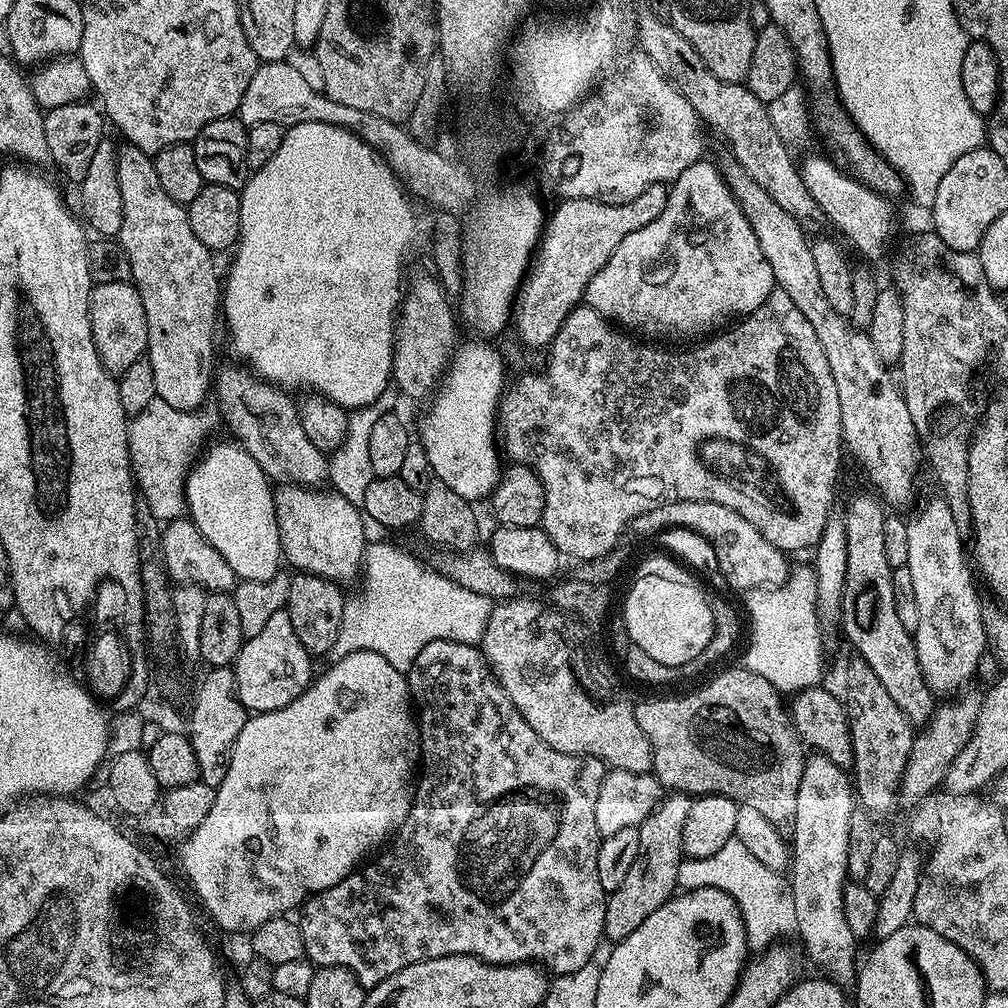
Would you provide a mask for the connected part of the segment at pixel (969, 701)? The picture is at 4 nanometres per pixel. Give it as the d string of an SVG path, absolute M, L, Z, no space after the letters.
M967 692L953 695L949 704L941 703L932 713L928 723L923 725L921 732L924 733L921 736L919 733L913 739L910 758L906 762L904 776L900 779L899 790L903 803L905 800L908 806L919 804L943 785L944 775L950 770L954 758L958 758L962 746L966 746L966 742L972 737L980 713L982 696L980 692Z

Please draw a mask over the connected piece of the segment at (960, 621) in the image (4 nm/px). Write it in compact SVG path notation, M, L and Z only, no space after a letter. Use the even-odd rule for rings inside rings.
M940 494L908 520L906 530L909 545L906 567L910 570L918 601L918 630L914 633L916 653L922 674L936 694L959 693L968 686L963 684L971 682L980 659L986 656L982 599L972 582L973 569L966 557L965 541L964 544L960 541L960 532L961 525L957 524L950 506Z

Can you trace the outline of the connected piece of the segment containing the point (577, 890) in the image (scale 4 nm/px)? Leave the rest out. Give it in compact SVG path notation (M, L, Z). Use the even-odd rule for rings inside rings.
M453 640L430 642L430 646L423 648L418 658L414 658L411 668L406 673L406 679L406 687L412 698L415 715L418 717L422 761L418 779L414 784L412 809L400 831L395 833L396 845L389 852L381 851L373 864L365 863L359 870L352 871L342 882L317 892L315 896L310 896L304 901L304 917L299 917L298 923L305 957L313 965L321 968L350 970L365 989L373 988L378 982L390 978L390 974L398 974L398 970L406 966L414 966L414 962L422 962L426 958L442 958L450 954L476 956L491 964L535 962L549 973L554 972L557 977L570 975L593 963L592 955L604 940L606 906L609 898L609 893L602 890L602 882L598 882L598 850L602 837L598 830L598 822L594 822L594 806L598 806L598 790L602 786L606 771L604 761L593 756L562 754L546 746L546 742L542 742L542 738L538 738L538 734L530 730L526 718L522 718L514 702L510 702L506 690L502 690L488 663L484 661L484 653L479 647L459 644Z

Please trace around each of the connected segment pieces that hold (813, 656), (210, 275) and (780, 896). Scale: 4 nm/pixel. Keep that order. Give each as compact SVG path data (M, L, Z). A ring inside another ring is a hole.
M795 567L784 584L776 588L754 588L746 594L745 600L752 628L752 645L746 652L745 668L766 678L784 694L817 687L823 681L824 650L815 569Z
M127 142L121 143L116 149L116 165L118 166L118 186L122 190L122 230L118 237L121 247L124 248L126 258L130 264L130 280L136 285L138 294L142 298L142 310L146 310L146 326L148 327L148 350L146 358L150 362L150 366L154 366L154 386L156 387L156 395L174 407L187 410L196 410L205 403L203 402L207 396L210 396L210 389L214 384L214 368L212 372L212 343L216 340L216 320L218 324L218 313L222 308L222 280L218 275L216 277L216 268L212 265L214 260L213 253L208 251L206 246L202 246L202 242L198 242L198 237L194 235L194 230L190 230L190 218L188 217L188 209L183 204L174 202L174 198L170 198L170 194L166 194L166 190L162 190L162 182L158 182L158 170L156 169L156 161L149 153L138 150L138 146Z
M735 838L726 842L726 846L722 846L722 850L718 850L718 854L710 854L710 858L694 858L693 860L685 858L681 860L678 870L678 885L684 890L717 888L730 894L730 898L734 898L734 902L744 919L748 946L753 953L759 954L764 949L771 948L781 939L779 936L784 936L787 932L790 934L796 932L794 894L791 883L781 873L762 866L762 862L758 862L758 858L754 858L754 854L750 854L750 850L746 850L746 846L742 846L742 842L738 842Z

